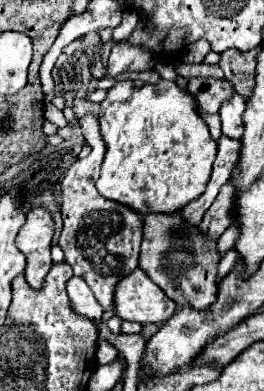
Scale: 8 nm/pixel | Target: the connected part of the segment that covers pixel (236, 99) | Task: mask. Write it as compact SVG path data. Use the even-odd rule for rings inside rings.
M234 95L224 107L220 109L220 119L222 119L222 133L230 139L242 139L244 135L244 123L242 123L242 113L246 109L246 101L240 95Z

